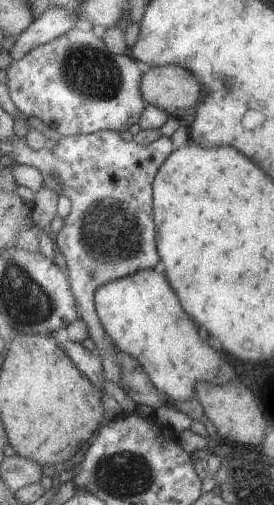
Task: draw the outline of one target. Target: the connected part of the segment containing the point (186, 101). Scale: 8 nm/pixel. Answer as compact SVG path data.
M175 65L146 68L140 80L142 97L171 114L181 114L195 107L201 98L198 78Z

